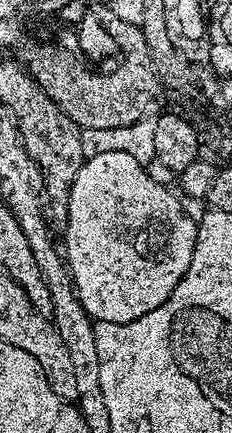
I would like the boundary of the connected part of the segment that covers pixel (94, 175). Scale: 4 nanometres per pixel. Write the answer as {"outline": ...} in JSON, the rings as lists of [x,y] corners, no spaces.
{"outline":[[[105,151],[101,155],[93,155],[84,160],[77,178],[77,187],[71,190],[71,202],[65,230],[65,236],[67,236],[65,260],[71,271],[71,279],[75,282],[78,295],[83,301],[85,311],[95,321],[129,323],[133,319],[141,319],[141,315],[149,315],[149,311],[161,307],[161,303],[165,303],[165,299],[169,299],[169,295],[173,295],[177,283],[181,283],[181,279],[189,271],[189,265],[193,259],[193,249],[197,239],[196,218],[194,216],[191,218],[183,210],[182,203],[184,204],[184,202],[178,196],[175,198],[161,182],[154,181],[143,168],[145,168],[144,162],[133,159],[133,155],[125,155],[125,151]]]}

